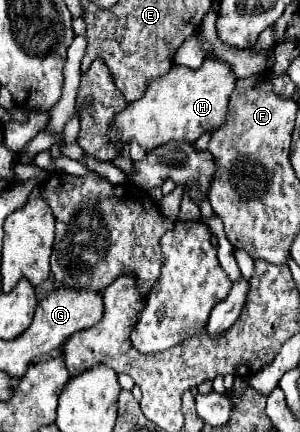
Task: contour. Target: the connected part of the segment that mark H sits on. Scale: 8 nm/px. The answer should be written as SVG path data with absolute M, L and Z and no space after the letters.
M207 57L199 69L175 65L167 75L151 83L139 101L129 103L127 109L117 115L109 137L119 147L125 147L127 141L133 139L145 151L169 141L195 143L203 133L217 131L225 125L227 103L235 89L235 81L237 77L231 65L217 57Z

